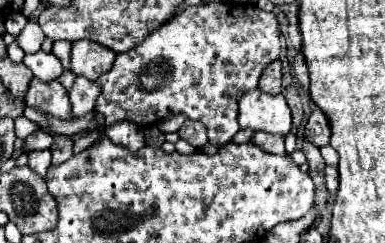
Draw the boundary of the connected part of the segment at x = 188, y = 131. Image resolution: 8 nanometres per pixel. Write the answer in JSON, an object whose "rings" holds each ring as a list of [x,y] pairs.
{"rings":[[[186,120],[182,124],[182,128],[178,130],[178,136],[182,140],[186,140],[188,144],[192,144],[194,148],[200,148],[204,144],[208,144],[208,136],[206,136],[206,128],[200,122],[194,120]]]}

